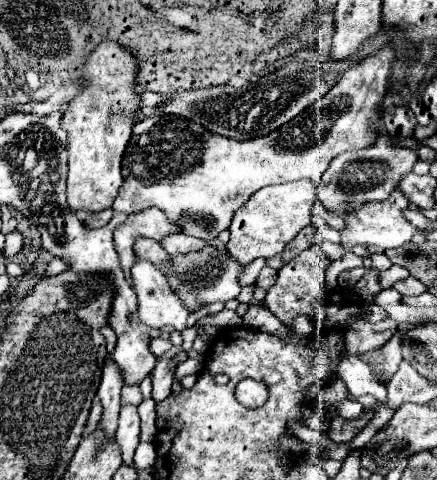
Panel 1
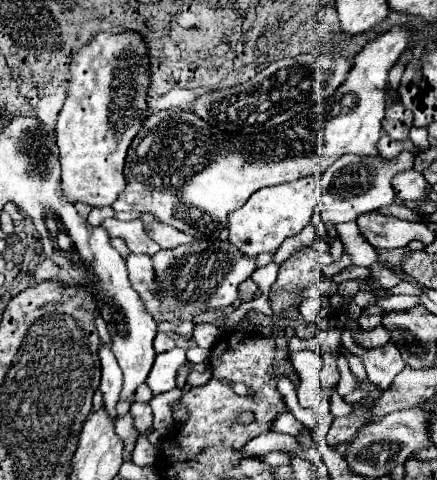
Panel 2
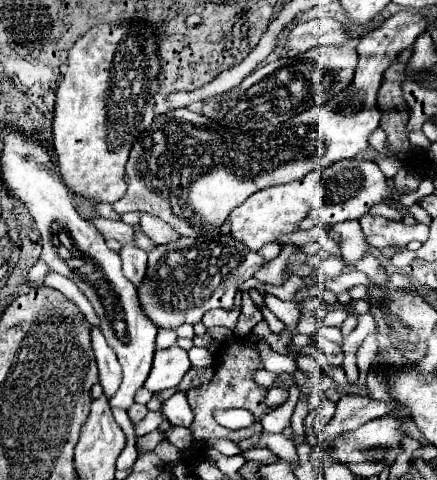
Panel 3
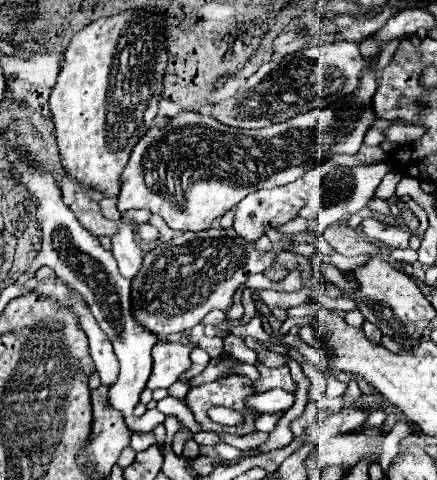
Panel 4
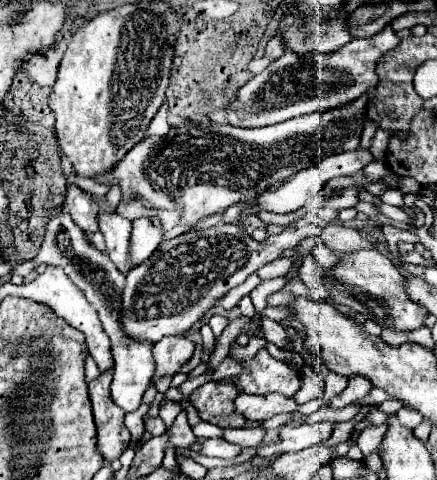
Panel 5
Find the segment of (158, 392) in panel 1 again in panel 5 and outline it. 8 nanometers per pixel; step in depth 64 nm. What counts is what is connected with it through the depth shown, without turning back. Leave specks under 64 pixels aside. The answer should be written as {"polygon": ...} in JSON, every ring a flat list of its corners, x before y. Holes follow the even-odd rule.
{"polygon":[[166,336,154,344,152,354,156,360,152,386,158,392,166,392,180,366,184,366,192,358,194,344,190,340,184,340,182,336]]}

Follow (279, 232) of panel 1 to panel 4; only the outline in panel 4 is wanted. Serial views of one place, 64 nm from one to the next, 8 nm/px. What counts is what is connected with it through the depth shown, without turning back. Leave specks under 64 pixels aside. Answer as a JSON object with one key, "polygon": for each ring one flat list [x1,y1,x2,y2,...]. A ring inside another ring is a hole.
{"polygon":[[362,146,356,154,342,154,342,156,334,156,330,158,328,162,320,164,318,168,312,168,308,170,302,178,298,178,296,182,292,184,286,184,286,186,278,186,278,188,272,188,272,190,258,190,258,192,252,192,248,194,236,208,234,208,234,230,238,236,242,236,244,240,248,242,256,242,260,236,266,234,266,230,270,228,278,228,290,220,294,220,298,216,298,212,308,204,308,200,312,198,314,192,320,190,320,180,326,172,334,170,336,166,340,164,348,164,348,166,356,166,356,164,372,164,372,162,384,162,386,160,386,152,376,146,376,148,370,148,370,146]]}

